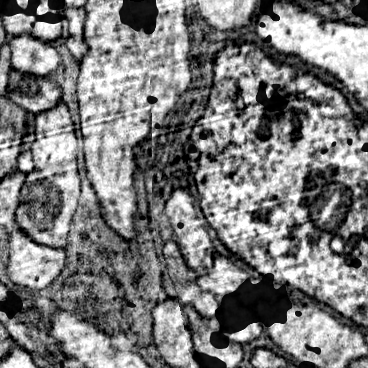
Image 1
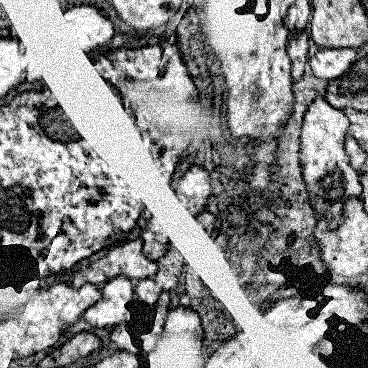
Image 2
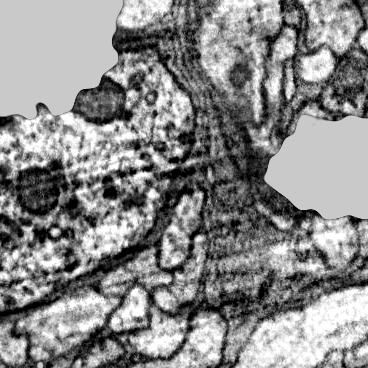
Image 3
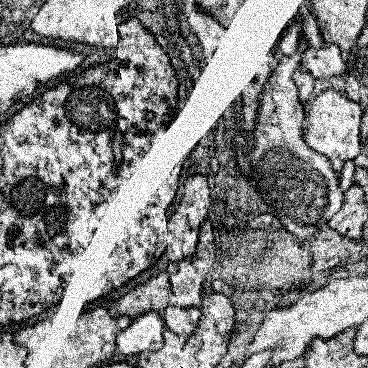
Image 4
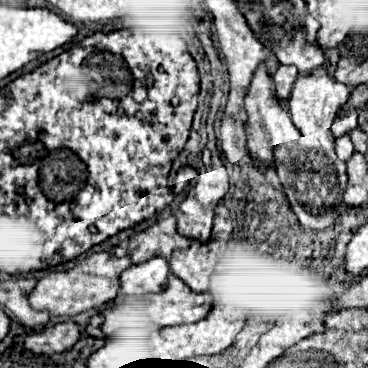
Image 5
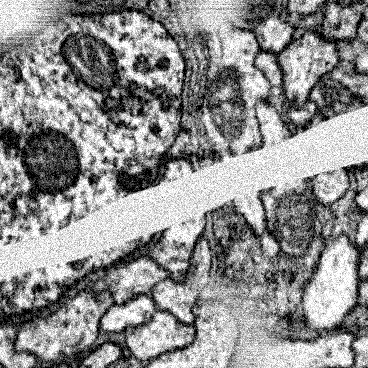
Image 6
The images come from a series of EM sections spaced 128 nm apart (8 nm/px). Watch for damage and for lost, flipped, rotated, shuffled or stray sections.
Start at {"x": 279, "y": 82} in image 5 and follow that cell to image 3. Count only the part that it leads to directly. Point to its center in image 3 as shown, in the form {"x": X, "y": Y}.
{"x": 290, "y": 82}

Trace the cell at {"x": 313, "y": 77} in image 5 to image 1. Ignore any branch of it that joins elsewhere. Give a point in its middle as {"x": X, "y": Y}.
{"x": 44, "y": 208}

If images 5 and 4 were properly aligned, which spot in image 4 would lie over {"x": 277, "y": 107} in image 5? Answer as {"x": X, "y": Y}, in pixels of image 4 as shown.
{"x": 296, "y": 121}

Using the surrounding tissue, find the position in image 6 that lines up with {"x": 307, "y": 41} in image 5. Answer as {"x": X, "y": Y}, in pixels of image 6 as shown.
{"x": 284, "y": 14}

